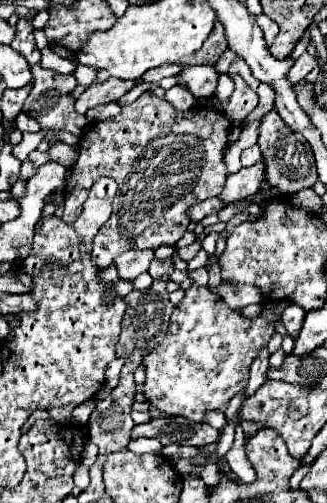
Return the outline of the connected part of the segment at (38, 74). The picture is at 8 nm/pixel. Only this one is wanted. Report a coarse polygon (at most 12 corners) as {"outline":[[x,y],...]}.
{"outline":[[33,64],[23,112],[45,132],[81,136],[75,114],[75,76]]}

